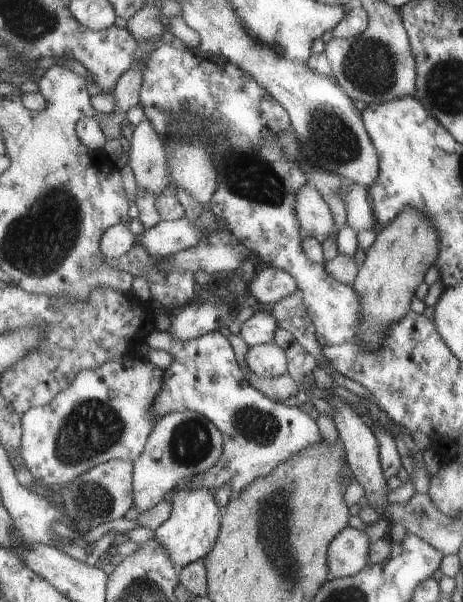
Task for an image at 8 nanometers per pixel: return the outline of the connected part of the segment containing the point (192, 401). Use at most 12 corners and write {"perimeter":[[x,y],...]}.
{"perimeter":[[220,330],[179,341],[150,407],[206,415],[225,449],[176,490],[233,498],[322,441],[316,420],[246,380]]}

